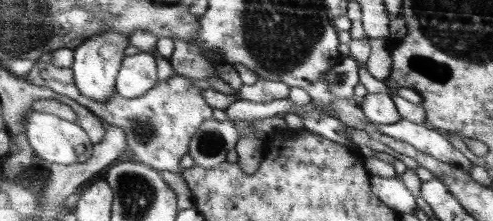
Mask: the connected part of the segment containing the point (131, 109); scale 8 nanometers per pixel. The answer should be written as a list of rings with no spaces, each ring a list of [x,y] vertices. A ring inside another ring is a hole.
[[[39,60],[31,74],[24,77],[27,82],[47,86],[59,94],[76,100],[81,106],[87,107],[94,115],[108,126],[118,126],[125,133],[127,149],[135,154],[140,163],[154,167],[155,170],[169,170],[181,174],[181,160],[188,153],[190,142],[198,133],[203,121],[211,120],[213,109],[203,97],[203,89],[189,82],[189,78],[175,74],[169,80],[159,81],[142,97],[125,98],[117,90],[109,101],[97,102],[84,97],[75,84],[74,72],[67,68],[58,68]]]

